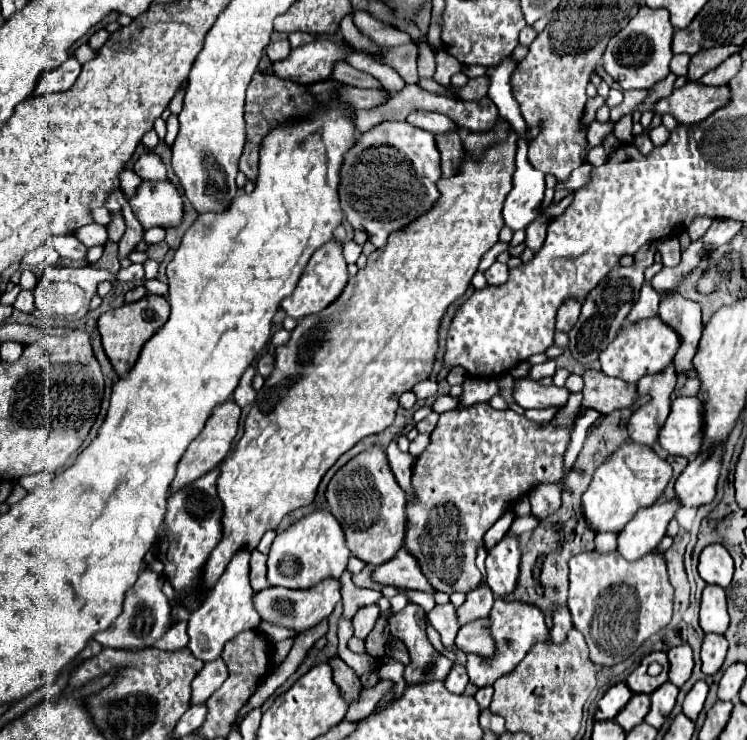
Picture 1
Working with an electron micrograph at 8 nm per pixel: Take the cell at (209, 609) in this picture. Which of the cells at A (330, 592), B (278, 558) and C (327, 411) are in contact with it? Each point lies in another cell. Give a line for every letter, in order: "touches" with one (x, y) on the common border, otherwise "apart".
A: touches (256, 608)
B: apart
C: touches (226, 567)

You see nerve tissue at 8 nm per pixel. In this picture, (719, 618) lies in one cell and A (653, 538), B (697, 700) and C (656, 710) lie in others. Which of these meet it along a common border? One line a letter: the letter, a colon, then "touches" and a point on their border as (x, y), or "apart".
A: apart
B: apart
C: apart

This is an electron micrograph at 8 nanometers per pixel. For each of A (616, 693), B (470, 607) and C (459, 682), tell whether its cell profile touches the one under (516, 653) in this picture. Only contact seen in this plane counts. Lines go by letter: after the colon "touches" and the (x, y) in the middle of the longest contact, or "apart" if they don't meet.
A: apart
B: touches (492, 606)
C: touches (467, 673)

